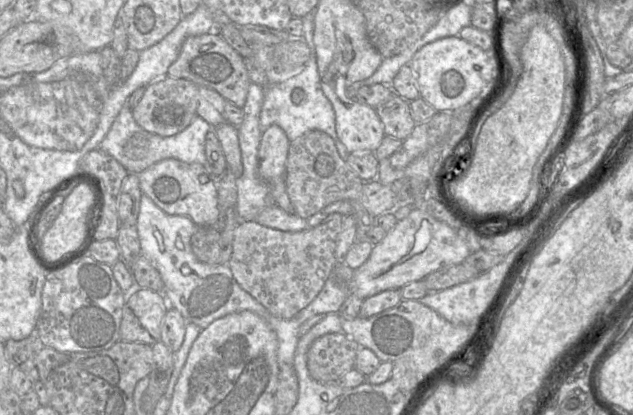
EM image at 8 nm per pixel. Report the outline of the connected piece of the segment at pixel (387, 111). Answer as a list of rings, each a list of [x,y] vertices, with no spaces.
[[[393,93],[388,100],[375,109],[387,136],[403,141],[416,125],[410,114],[410,101],[396,93]]]

